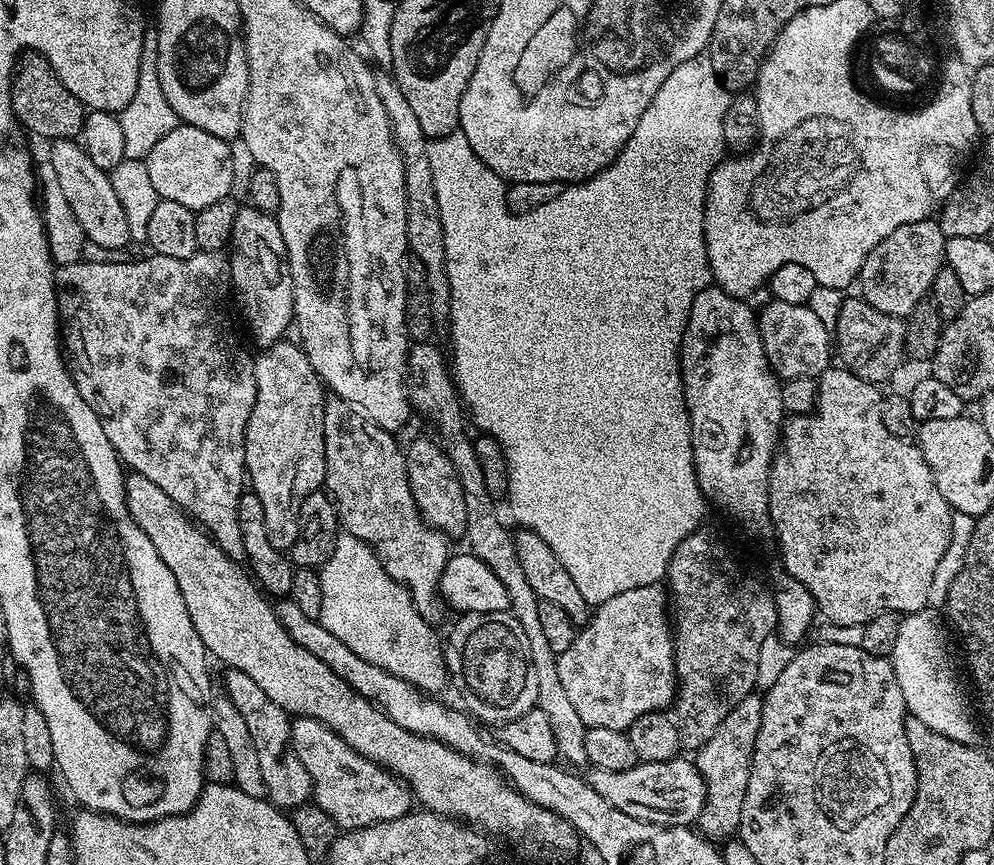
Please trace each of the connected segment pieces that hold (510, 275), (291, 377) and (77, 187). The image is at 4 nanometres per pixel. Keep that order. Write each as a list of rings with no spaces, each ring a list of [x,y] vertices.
[[[701,54],[693,57],[692,60],[682,62],[666,78],[666,82],[662,82],[662,86],[654,94],[650,106],[646,106],[646,110],[642,114],[634,134],[624,143],[624,149],[620,151],[620,155],[617,156],[613,164],[606,166],[598,175],[590,177],[589,180],[582,180],[565,186],[558,197],[551,199],[550,202],[546,202],[545,205],[532,208],[526,213],[515,214],[509,212],[502,195],[502,181],[492,180],[494,170],[484,172],[486,162],[482,162],[482,158],[478,158],[478,154],[474,154],[474,150],[470,146],[470,142],[464,132],[457,130],[449,134],[449,136],[437,136],[428,146],[430,174],[434,174],[434,194],[438,198],[438,214],[442,222],[444,273],[450,288],[446,323],[448,323],[449,330],[452,331],[450,372],[454,377],[456,391],[459,393],[459,398],[466,409],[467,415],[470,417],[471,423],[473,420],[480,427],[479,431],[483,435],[494,437],[500,443],[500,449],[504,451],[504,461],[508,467],[508,494],[506,500],[507,503],[512,503],[512,512],[516,515],[518,522],[516,524],[530,531],[537,532],[545,540],[546,544],[550,546],[554,554],[561,560],[562,566],[566,568],[566,573],[570,574],[575,586],[578,586],[579,593],[582,594],[590,606],[606,602],[610,598],[614,598],[614,594],[622,594],[622,590],[634,590],[647,584],[663,581],[674,550],[691,532],[697,531],[701,527],[700,519],[704,516],[704,508],[706,509],[705,498],[700,492],[700,487],[696,481],[696,467],[692,464],[692,427],[688,421],[688,407],[684,401],[684,383],[680,377],[680,340],[684,336],[684,327],[688,321],[688,315],[692,309],[694,298],[703,288],[709,287],[713,283],[710,262],[706,254],[706,238],[704,237],[704,203],[708,197],[708,176],[722,159],[720,151],[725,151],[726,148],[723,138],[723,116],[726,114],[729,103],[729,93],[724,85],[717,80],[707,55]]]
[[[281,338],[276,343],[267,345],[263,351],[254,360],[256,401],[244,431],[244,470],[251,491],[256,492],[262,502],[262,514],[266,514],[266,535],[270,538],[270,543],[280,552],[287,553],[294,546],[294,538],[298,538],[298,514],[302,502],[324,483],[326,394],[320,377],[310,366],[308,355],[299,343],[291,344],[288,338]]]
[[[75,139],[51,141],[49,148],[52,149],[46,154],[46,160],[54,168],[66,201],[70,204],[74,217],[81,223],[87,239],[103,248],[127,249],[130,237],[126,216],[122,214],[122,204],[114,194],[111,175],[94,166],[83,147]]]

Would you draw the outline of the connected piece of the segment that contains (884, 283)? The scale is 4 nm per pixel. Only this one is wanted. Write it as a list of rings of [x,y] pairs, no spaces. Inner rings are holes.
[[[932,218],[898,226],[894,234],[886,234],[886,238],[866,254],[858,277],[859,295],[882,314],[907,318],[919,304],[925,303],[938,270],[945,267],[945,239],[939,223]]]

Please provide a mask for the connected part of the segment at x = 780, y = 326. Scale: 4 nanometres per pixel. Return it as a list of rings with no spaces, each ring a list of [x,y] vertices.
[[[769,299],[764,309],[759,309],[756,325],[762,338],[762,350],[768,365],[781,381],[794,378],[818,378],[827,372],[834,356],[834,340],[830,328],[808,304],[791,305]]]

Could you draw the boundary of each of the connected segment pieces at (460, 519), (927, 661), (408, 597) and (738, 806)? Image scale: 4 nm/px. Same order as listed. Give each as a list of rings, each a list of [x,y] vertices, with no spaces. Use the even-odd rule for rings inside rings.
[[[431,437],[416,439],[406,448],[404,465],[408,485],[424,521],[449,538],[463,537],[466,530],[465,495],[462,494],[461,482],[456,477],[453,464],[446,458],[439,443]]]
[[[932,610],[910,612],[901,619],[898,642],[894,642],[890,657],[892,669],[898,678],[898,686],[902,686],[902,698],[911,715],[954,742],[976,744],[976,724],[960,685],[960,672],[952,661],[952,652],[944,641],[944,632],[935,614]]]
[[[341,534],[336,537],[336,545],[330,558],[322,566],[320,572],[322,586],[322,610],[319,622],[323,628],[330,630],[338,642],[350,646],[358,658],[366,658],[379,668],[385,668],[390,674],[407,680],[416,685],[425,694],[440,694],[444,687],[449,687],[450,677],[448,665],[444,663],[444,654],[441,641],[436,641],[432,628],[420,617],[417,601],[413,600],[412,593],[399,585],[386,574],[376,553],[358,538]]]
[[[753,694],[742,698],[722,722],[720,729],[694,756],[696,769],[704,779],[708,793],[700,811],[698,828],[705,837],[724,836],[732,838],[739,833],[742,818],[742,802],[746,802],[746,786],[750,782],[752,755],[756,749],[758,726],[762,726],[763,695]]]

